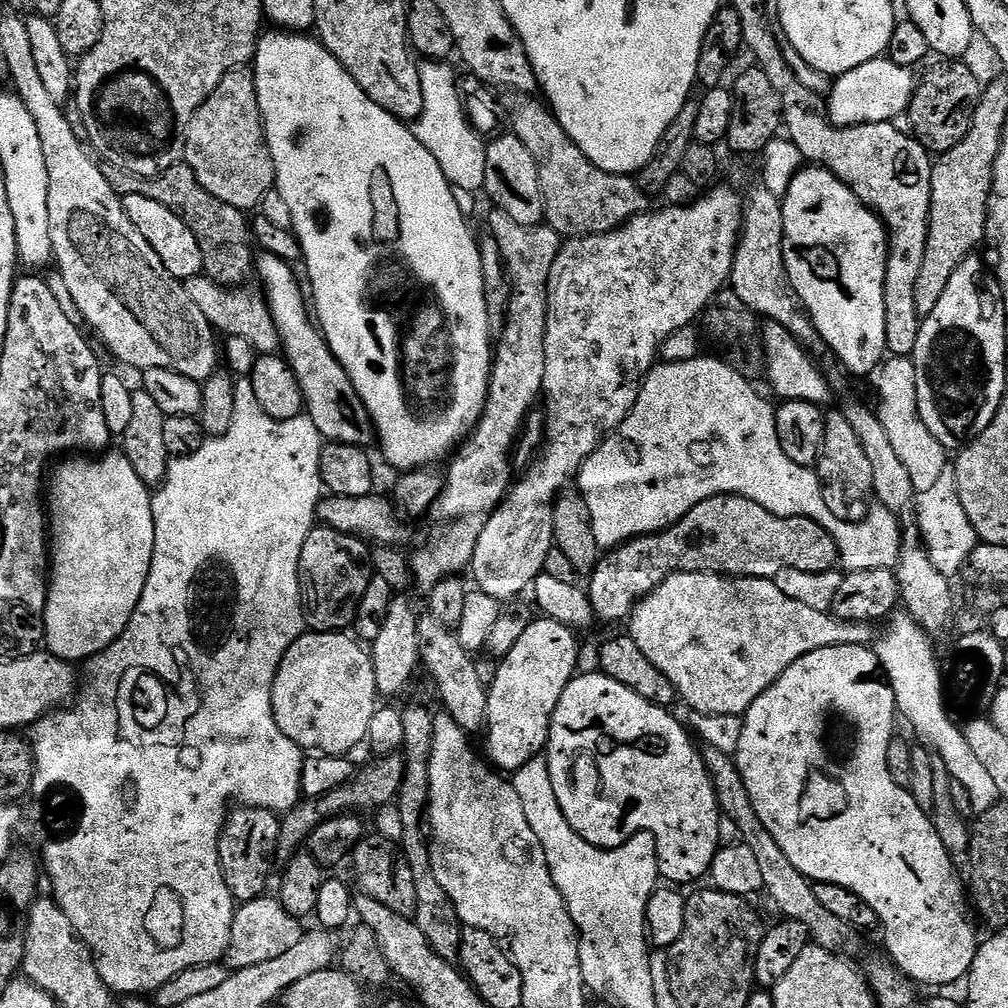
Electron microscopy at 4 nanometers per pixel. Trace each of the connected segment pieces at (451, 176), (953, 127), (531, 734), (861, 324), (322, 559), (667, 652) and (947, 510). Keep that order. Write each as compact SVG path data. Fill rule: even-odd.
M424 62L419 65L422 82L422 114L414 122L418 142L434 154L453 189L480 192L486 182L486 140L468 123L461 89L456 89L456 72L448 62Z
M940 62L924 77L921 75L906 113L912 123L911 135L932 154L943 154L958 146L970 134L970 122L974 122L974 110L978 110L982 80L960 63L964 62Z
M547 618L533 619L532 625L522 634L522 638L514 645L514 650L506 654L498 663L498 678L494 678L494 686L488 688L488 756L487 759L501 773L517 772L526 762L537 759L548 747L550 722L554 710L558 706L558 698L562 698L562 690L577 675L576 663L580 657L581 641L576 640L577 633L571 628L562 626L562 622L554 622Z
M804 166L790 182L789 190L782 199L782 218L784 219L784 265L788 281L801 305L810 317L812 325L816 327L817 337L832 347L832 352L856 376L871 377L879 369L886 356L886 302L884 301L884 279L886 278L886 262L888 261L888 229L876 213L871 212L857 196L850 190L850 186L843 184L830 169L819 166Z
M313 527L300 555L300 605L304 611L304 623L311 631L338 632L351 629L355 625L362 594L366 594L366 586L374 575L368 548L369 545L356 536L342 534L333 528Z
M675 572L673 576L668 576L666 582L659 584L649 596L645 596L644 599L632 609L630 617L630 625L631 624L632 629L630 629L630 635L634 642L638 642L638 650L642 650L642 654L646 654L646 658L650 658L650 662L654 662L654 666L658 666L658 670L662 670L662 674L666 674L666 678L670 678L670 682L676 688L677 697L679 697L681 701L685 700L685 702L693 708L693 713L702 716L730 714L731 716L743 717L748 707L755 702L787 668L794 666L794 662L798 662L798 658L802 658L814 650L832 648L836 644L863 644L868 646L871 645L878 636L877 629L872 629L875 627L873 627L871 623L855 624L854 622L837 620L835 616L827 612L813 610L813 608L805 606L802 602L794 602L794 598L786 598L786 594L782 594L782 590L778 590L775 579L733 578L730 576L718 576L714 572Z
M949 466L942 470L942 478L926 490L923 499L928 500L928 504L919 505L918 523L921 537L928 549L930 562L938 566L938 570L943 576L955 577L967 564L970 554L975 550L978 537L974 526L970 526L970 518L966 518L966 510L962 510L962 502L958 498L956 489L956 469Z

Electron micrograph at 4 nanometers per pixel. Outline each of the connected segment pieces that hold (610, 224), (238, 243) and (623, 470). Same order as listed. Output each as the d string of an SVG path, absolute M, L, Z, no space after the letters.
M512 94L507 98L509 100L506 120L507 123L508 120L512 123L511 135L518 137L522 146L530 150L534 166L538 166L538 182L542 186L547 227L553 228L562 238L597 236L603 232L610 232L613 228L619 228L639 213L649 211L650 197L641 190L639 183L632 176L619 176L606 170L598 170L598 166L594 166L594 162L590 162L590 158L586 158L586 154L582 154L582 150L574 146L574 142L566 134L566 130L562 130L562 126L556 121L556 117L552 115L543 99L532 94Z
M104 164L103 170L106 182L110 182L120 197L142 194L142 198L154 198L154 202L162 202L162 206L174 210L174 214L178 214L178 218L190 226L194 238L198 238L198 246L202 246L203 275L229 286L249 283L254 272L254 237L250 231L250 220L244 217L247 215L241 209L222 202L222 198L214 198L214 194L210 194L210 190L198 182L194 170L190 170L188 164L176 164L154 178L135 176L126 170L118 170L112 164Z
M707 354L701 355L695 360L678 362L677 364L657 363L652 371L644 380L644 385L640 388L638 398L630 410L630 414L618 427L616 431L611 432L586 458L586 462L580 467L578 477L578 491L586 498L586 506L590 506L590 518L594 526L594 538L598 538L598 546L601 550L615 550L622 544L627 544L630 540L635 540L637 536L651 536L653 532L663 532L672 524L677 524L691 508L706 502L715 496L744 496L750 502L758 502L770 514L779 516L801 516L810 518L818 522L835 540L838 546L840 564L845 571L857 572L858 570L878 570L879 568L895 569L900 563L900 537L902 535L902 526L899 519L893 515L887 507L881 504L874 504L869 507L866 519L859 524L842 522L841 519L834 518L830 514L830 509L826 507L826 502L822 498L820 489L820 478L812 468L803 468L798 466L798 462L790 462L786 458L786 453L782 451L782 446L778 446L778 430L776 429L776 409L770 403L767 404L762 397L756 393L757 385L753 381L742 378L738 370L734 370L723 359L711 360Z

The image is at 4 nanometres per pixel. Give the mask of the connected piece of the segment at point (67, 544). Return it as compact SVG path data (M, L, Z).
M105 451L103 454L80 454L75 458L65 459L65 464L55 465L56 473L51 473L50 483L46 488L46 516L50 521L50 579L48 582L48 601L44 607L44 638L47 651L59 660L77 662L95 658L117 640L126 630L138 602L142 598L142 590L146 586L146 578L150 574L150 566L154 558L154 514L152 513L153 493L147 484L138 478L134 466L119 451Z

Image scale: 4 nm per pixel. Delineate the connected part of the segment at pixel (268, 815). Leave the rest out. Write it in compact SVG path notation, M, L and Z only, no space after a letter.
M236 806L229 811L228 819L220 832L220 865L233 901L245 904L259 900L269 891L268 879L272 864L277 863L276 847L281 817L265 808Z

